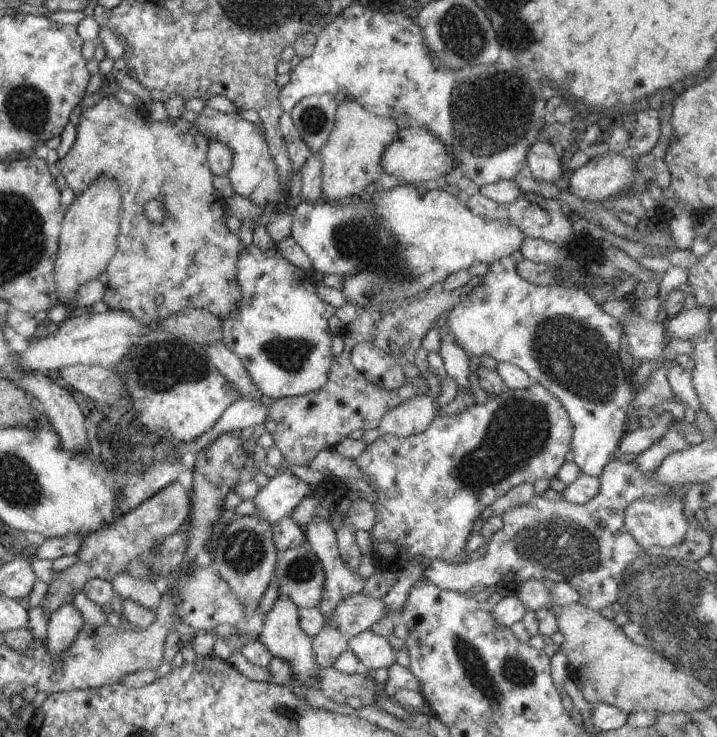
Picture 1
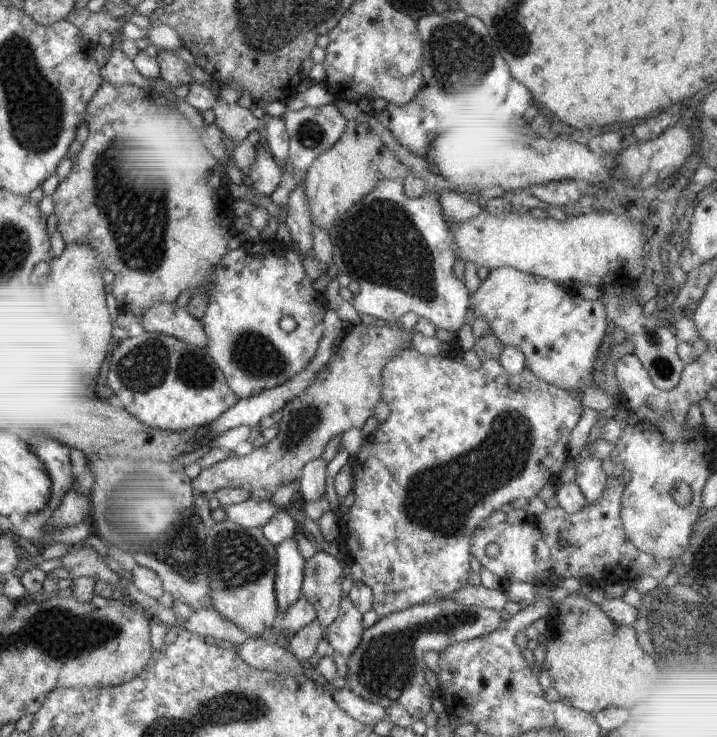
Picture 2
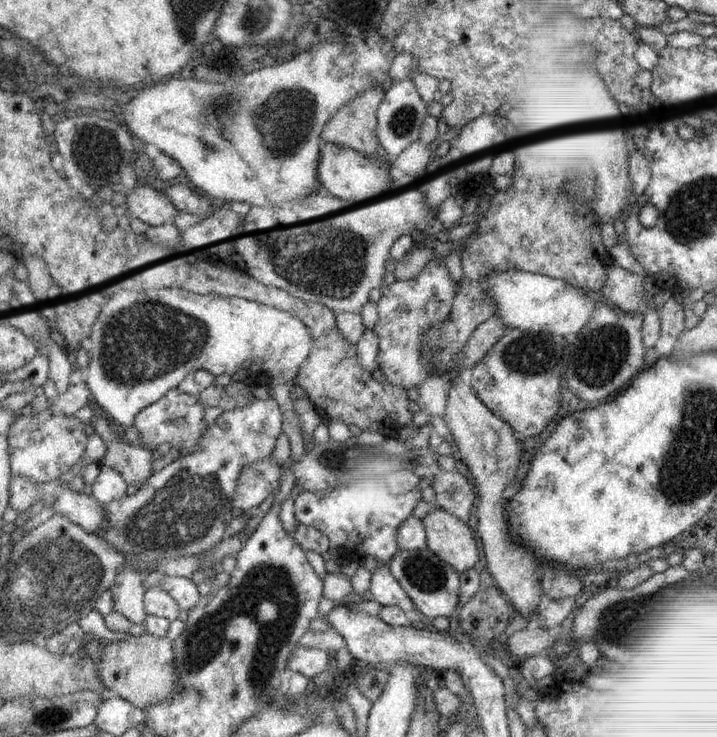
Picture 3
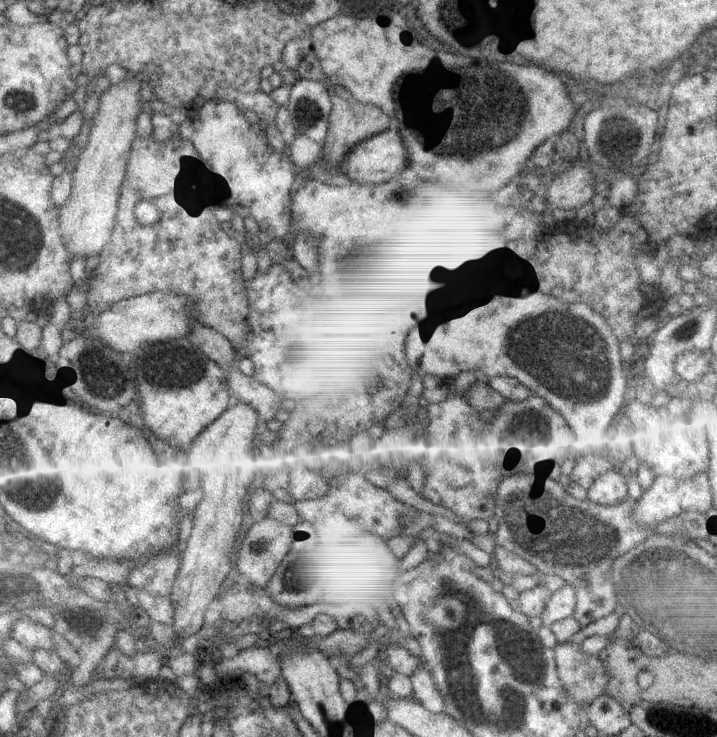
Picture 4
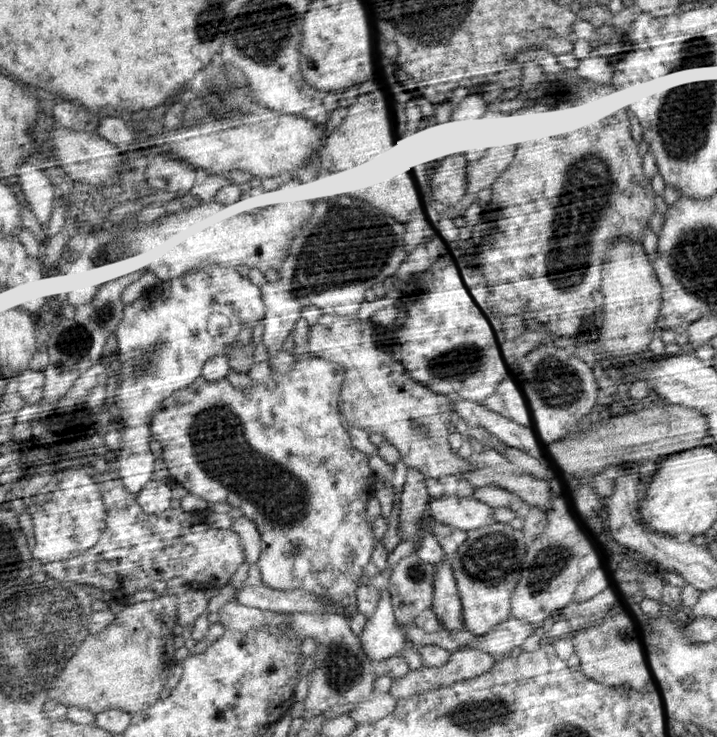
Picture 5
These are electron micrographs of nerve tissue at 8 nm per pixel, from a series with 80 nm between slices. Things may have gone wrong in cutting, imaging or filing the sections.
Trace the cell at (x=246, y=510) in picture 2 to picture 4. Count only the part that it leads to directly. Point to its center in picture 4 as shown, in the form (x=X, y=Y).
(x=303, y=485)

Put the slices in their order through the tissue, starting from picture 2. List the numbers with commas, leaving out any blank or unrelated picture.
2, 5, 1, 4, 3

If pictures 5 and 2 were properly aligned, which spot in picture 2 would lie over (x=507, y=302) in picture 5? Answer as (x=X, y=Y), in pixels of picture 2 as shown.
(x=203, y=287)

